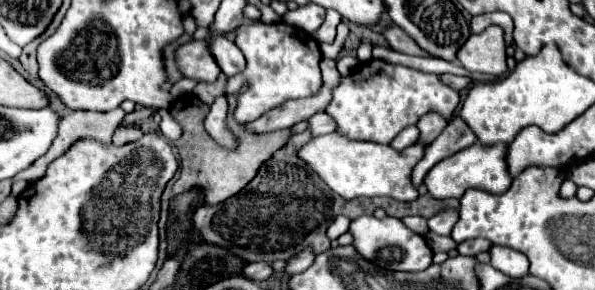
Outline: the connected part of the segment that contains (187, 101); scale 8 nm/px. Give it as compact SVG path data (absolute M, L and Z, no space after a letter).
M185 95L175 99L175 103L169 109L171 117L181 125L183 135L173 141L173 145L179 151L181 157L181 175L173 185L173 195L185 193L193 187L201 189L205 195L205 205L219 205L225 199L233 197L237 191L241 191L257 173L257 169L261 167L261 163L265 163L265 159L269 159L273 155L273 151L281 149L291 131L273 131L269 135L249 135L247 131L239 131L237 135L237 147L227 149L223 145L219 145L203 127L203 121L209 113L209 105L205 105L199 97L195 95Z

